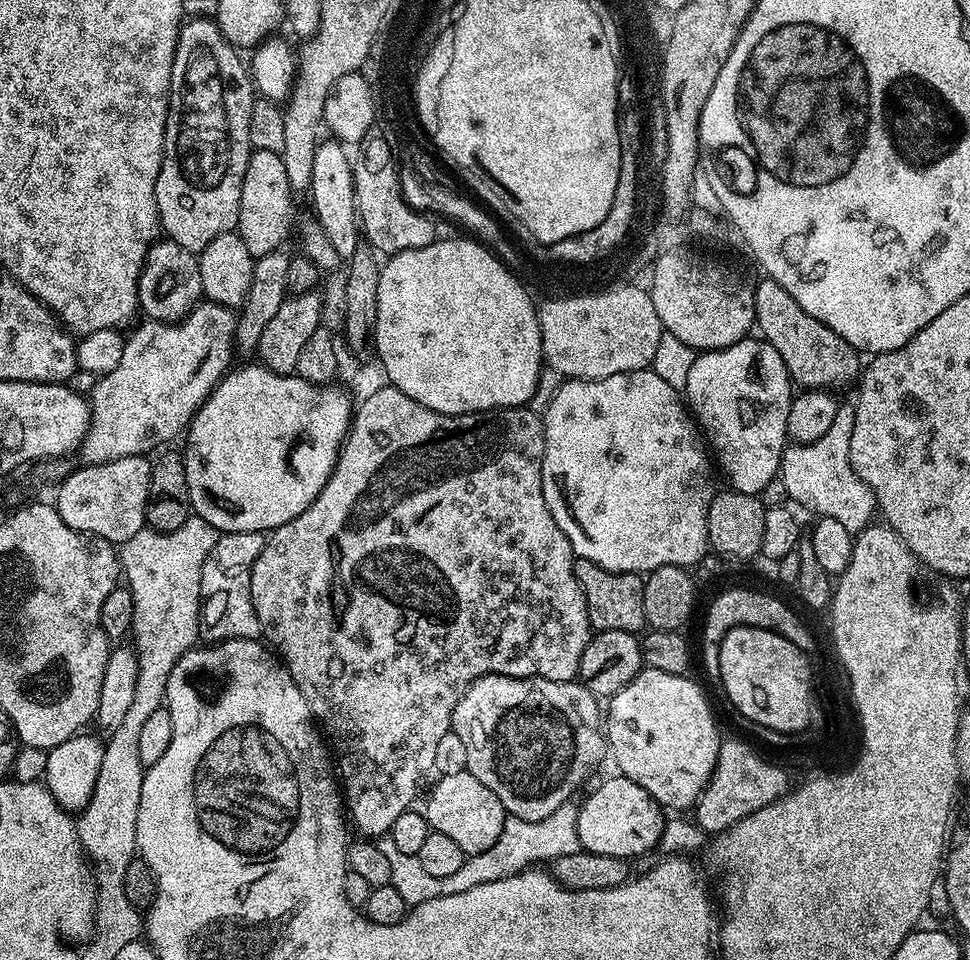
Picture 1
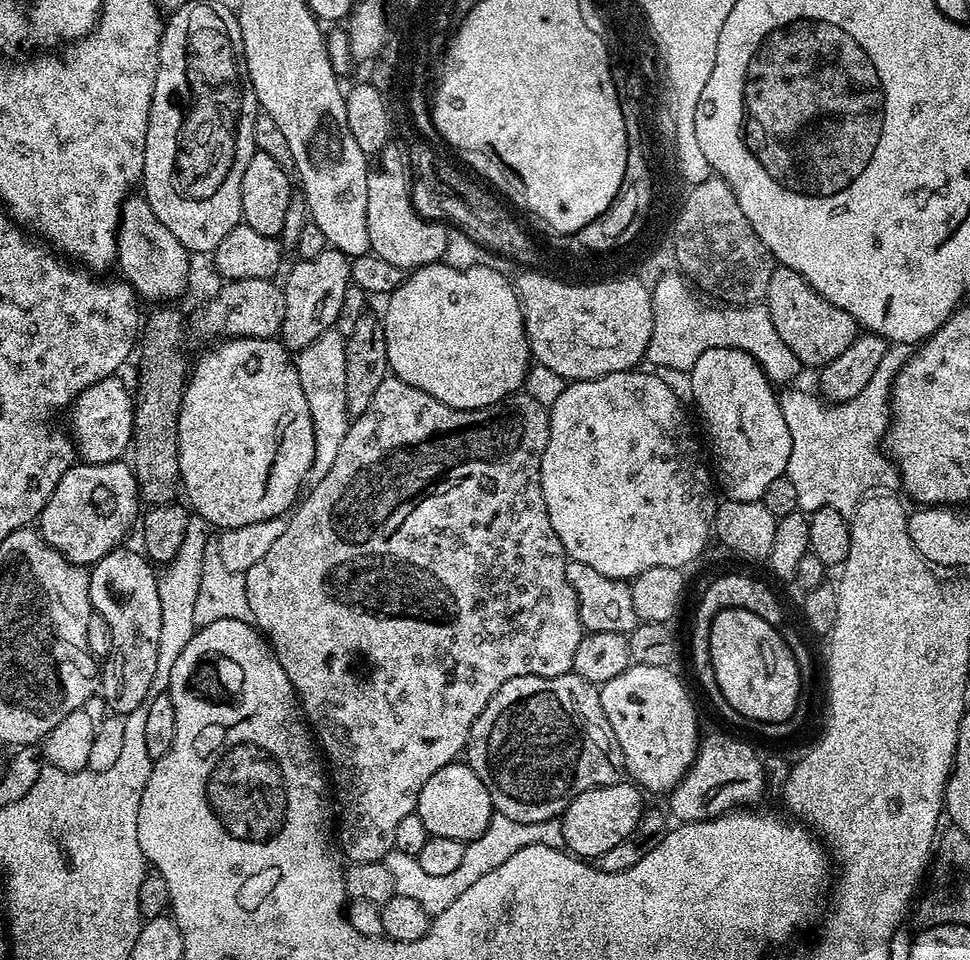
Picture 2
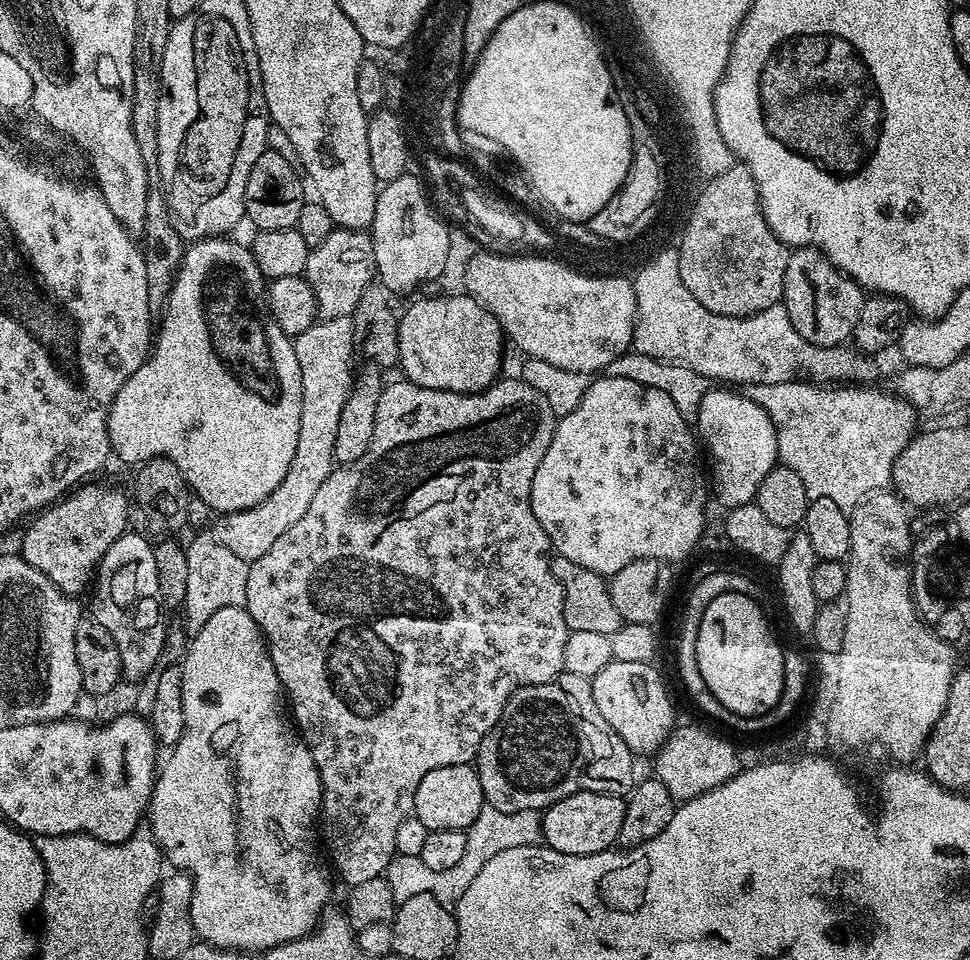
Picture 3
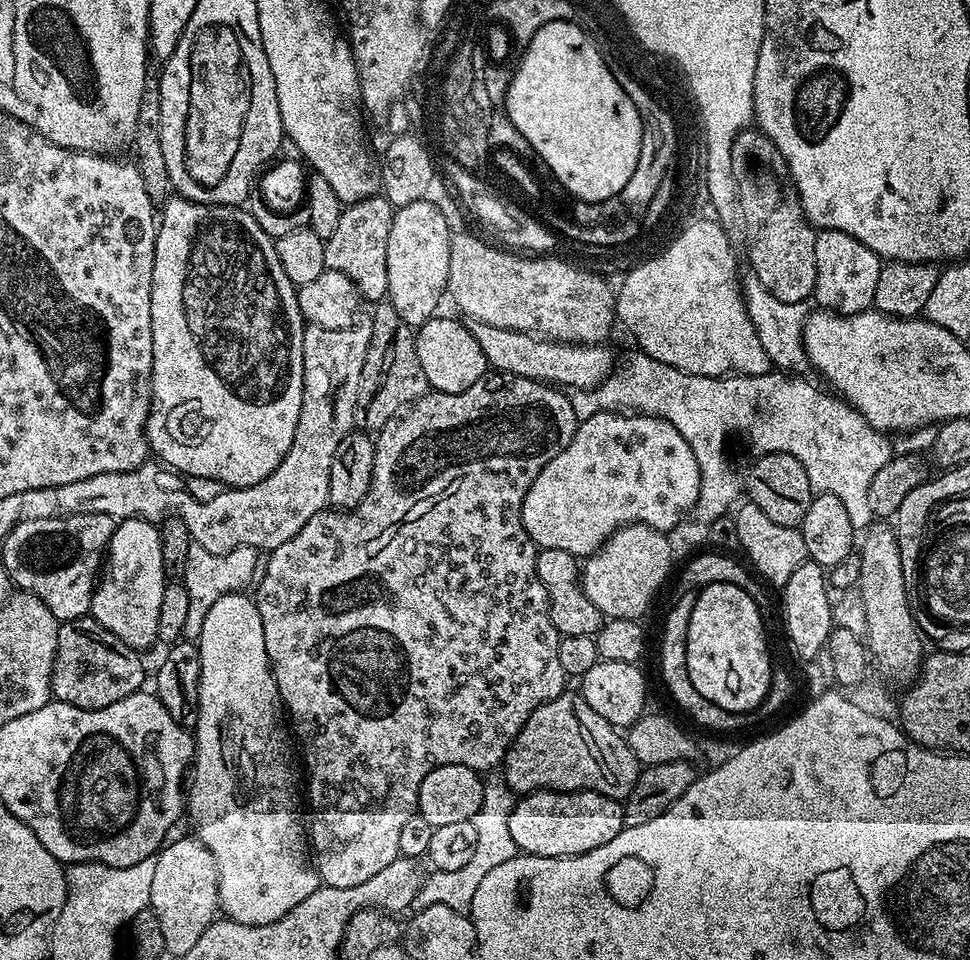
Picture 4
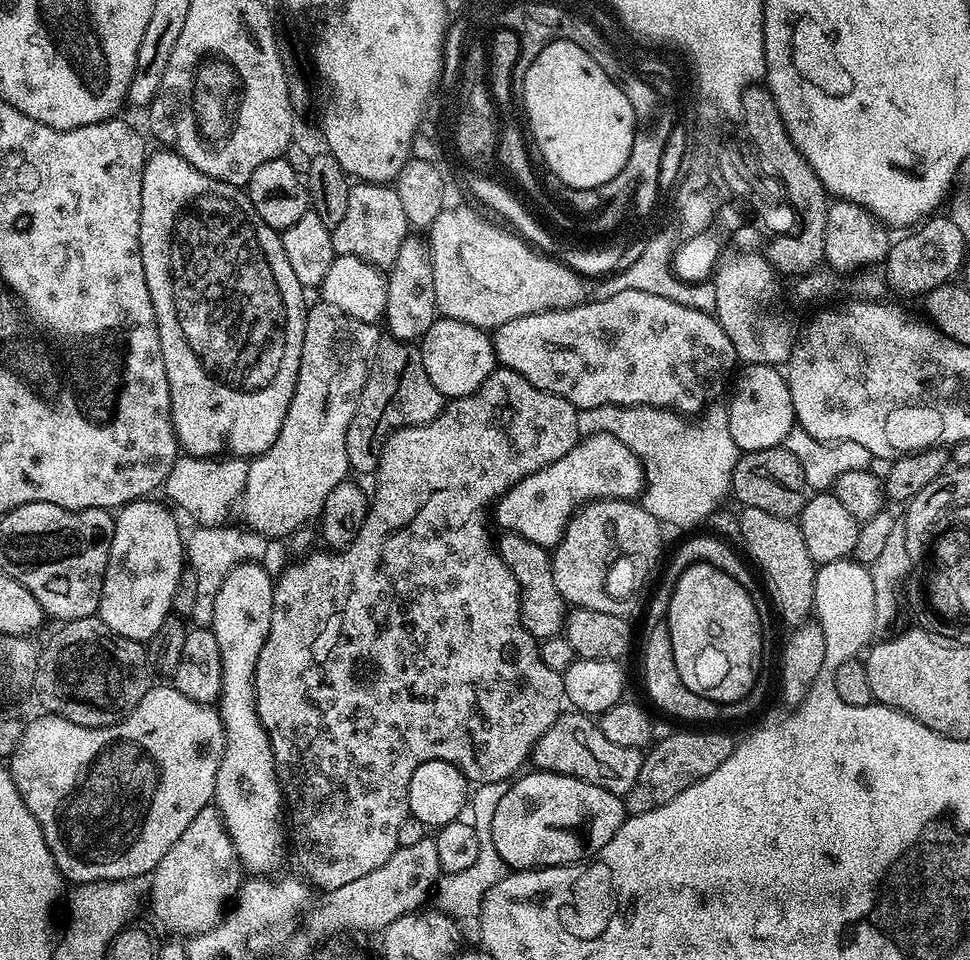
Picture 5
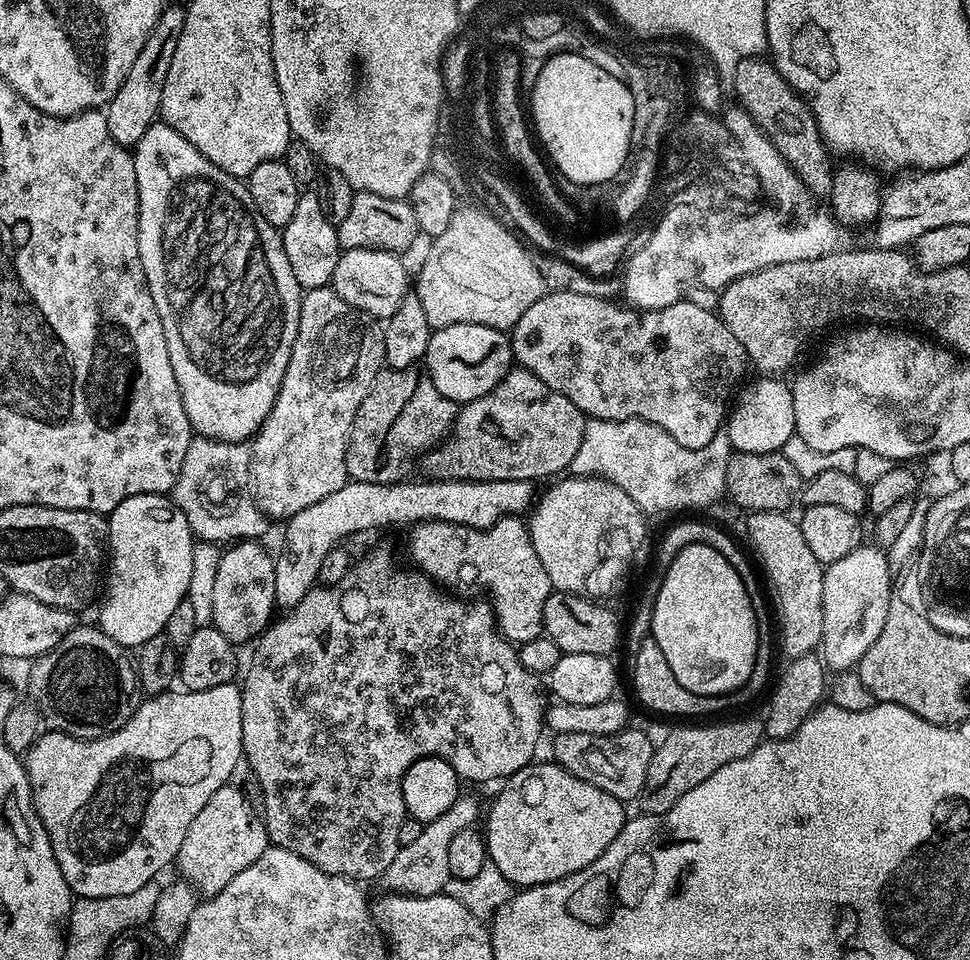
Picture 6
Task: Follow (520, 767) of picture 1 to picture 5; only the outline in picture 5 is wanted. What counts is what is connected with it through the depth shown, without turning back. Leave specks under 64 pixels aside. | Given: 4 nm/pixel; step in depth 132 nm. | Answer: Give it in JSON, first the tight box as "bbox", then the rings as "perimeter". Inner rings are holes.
{"bbox":[531,710,644,798],"perimeter":[[[575,710],[565,711],[538,738],[538,742],[532,748],[531,763],[539,771],[557,772],[563,776],[573,776],[579,780],[590,782],[610,794],[623,798],[634,786],[634,778],[638,778],[638,770],[642,766],[644,756],[641,749],[617,746],[610,742],[606,734],[602,734],[599,723],[593,717]]]}

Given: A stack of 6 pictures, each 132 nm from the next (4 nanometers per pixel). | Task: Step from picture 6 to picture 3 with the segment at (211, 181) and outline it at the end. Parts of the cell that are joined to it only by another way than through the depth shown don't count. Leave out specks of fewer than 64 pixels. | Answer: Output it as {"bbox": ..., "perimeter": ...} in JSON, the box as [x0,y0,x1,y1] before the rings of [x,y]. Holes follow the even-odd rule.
{"bbox":[108,236,302,514],"perimeter":[[[210,236],[207,240],[198,240],[189,243],[187,247],[185,247],[184,256],[180,259],[180,266],[176,270],[176,279],[172,281],[172,289],[168,292],[168,302],[164,305],[164,311],[162,313],[164,322],[161,326],[159,323],[158,331],[154,336],[154,347],[151,349],[148,359],[144,361],[144,365],[138,370],[134,370],[134,374],[130,374],[130,378],[126,378],[122,390],[118,390],[114,402],[108,408],[108,437],[112,443],[112,452],[115,453],[115,455],[120,455],[122,463],[139,466],[153,458],[163,458],[174,462],[174,466],[178,466],[178,470],[182,470],[184,480],[188,483],[189,489],[194,493],[195,499],[201,500],[204,503],[205,509],[211,510],[213,513],[216,511],[216,514],[237,512],[238,510],[246,510],[250,506],[258,506],[266,497],[270,494],[274,494],[274,490],[278,490],[278,482],[282,482],[282,478],[286,478],[286,474],[290,470],[290,462],[294,462],[294,450],[298,450],[298,430],[300,429],[300,419],[302,418],[302,370],[298,366],[298,354],[296,353],[296,345],[293,337],[285,334],[282,330],[282,326],[278,326],[278,322],[272,318],[266,295],[266,277],[260,272],[260,267],[254,258],[251,247],[249,247],[247,243],[235,244],[234,241],[228,239],[232,238]]]}

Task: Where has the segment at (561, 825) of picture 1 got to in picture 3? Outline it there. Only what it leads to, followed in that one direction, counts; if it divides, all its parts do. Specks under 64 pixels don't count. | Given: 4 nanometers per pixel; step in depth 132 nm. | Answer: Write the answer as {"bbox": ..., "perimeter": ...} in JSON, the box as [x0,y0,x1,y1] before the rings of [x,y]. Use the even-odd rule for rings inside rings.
{"bbox":[386,806,544,906],"perimeter":[[[485,806],[476,821],[466,830],[468,837],[462,862],[450,866],[450,870],[430,870],[430,866],[426,866],[426,862],[422,862],[418,856],[393,856],[388,864],[386,879],[390,890],[394,890],[397,905],[406,902],[406,898],[414,898],[414,894],[430,894],[438,898],[438,902],[455,906],[462,898],[462,894],[466,894],[466,889],[470,887],[470,882],[474,882],[482,866],[486,866],[486,862],[494,858],[494,854],[502,854],[502,850],[510,850],[514,846],[541,843],[544,835],[540,825],[541,819],[541,813],[534,810],[507,812]]]}

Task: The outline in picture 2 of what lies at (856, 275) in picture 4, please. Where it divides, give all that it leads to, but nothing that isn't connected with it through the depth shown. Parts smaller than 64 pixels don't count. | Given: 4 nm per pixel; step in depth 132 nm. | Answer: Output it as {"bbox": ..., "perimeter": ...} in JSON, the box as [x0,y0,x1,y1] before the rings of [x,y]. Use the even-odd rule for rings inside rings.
{"bbox":[764,266,858,370],"perimeter":[[[783,266],[774,268],[764,300],[770,314],[770,322],[774,322],[774,330],[778,330],[778,335],[782,338],[782,342],[786,342],[786,346],[790,346],[790,350],[794,350],[794,358],[798,358],[801,365],[808,367],[809,364],[814,370],[820,370],[832,359],[838,358],[840,354],[845,353],[858,335],[858,325],[853,316],[846,314],[846,310],[834,306],[826,298],[822,298],[822,294],[815,292],[804,281],[804,276],[789,268]]]}

